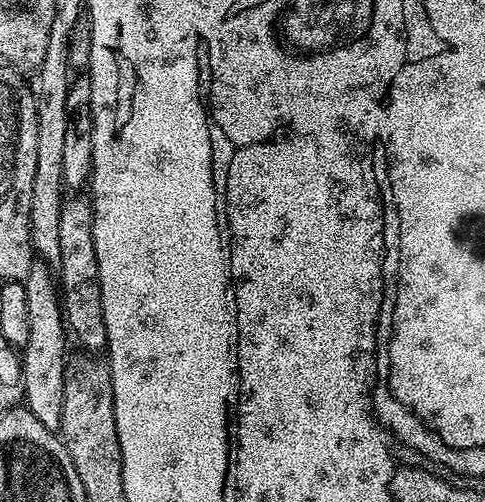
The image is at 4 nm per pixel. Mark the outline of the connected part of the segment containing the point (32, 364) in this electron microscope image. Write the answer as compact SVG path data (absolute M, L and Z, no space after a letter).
M35 259L23 284L27 291L27 313L31 322L27 343L20 354L21 374L25 388L23 405L31 411L31 415L35 415L35 419L39 419L39 423L43 423L43 427L57 431L61 428L67 368L67 356L65 357L67 326L65 314L61 310L59 281L50 266L40 259Z

